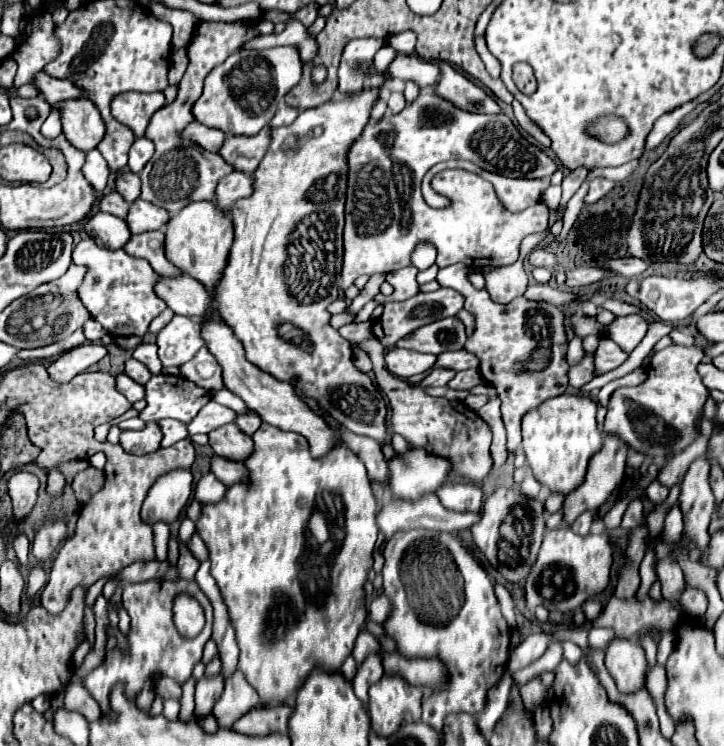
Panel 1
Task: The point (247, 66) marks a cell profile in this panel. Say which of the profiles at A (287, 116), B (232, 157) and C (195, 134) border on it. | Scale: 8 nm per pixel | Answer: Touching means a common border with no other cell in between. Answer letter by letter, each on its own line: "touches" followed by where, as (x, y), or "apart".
A: touches (275, 114)
B: touches (246, 135)
C: touches (209, 126)

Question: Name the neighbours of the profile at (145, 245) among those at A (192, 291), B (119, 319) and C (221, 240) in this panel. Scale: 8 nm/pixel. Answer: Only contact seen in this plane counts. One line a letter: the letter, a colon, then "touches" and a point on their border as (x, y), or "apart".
A: touches (169, 275)
B: touches (142, 259)
C: touches (166, 256)

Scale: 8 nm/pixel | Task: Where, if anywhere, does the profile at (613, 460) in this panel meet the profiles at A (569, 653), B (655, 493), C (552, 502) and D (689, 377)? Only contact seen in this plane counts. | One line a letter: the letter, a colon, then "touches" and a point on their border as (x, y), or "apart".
A: apart
B: apart
C: touches (562, 503)
D: touches (620, 439)

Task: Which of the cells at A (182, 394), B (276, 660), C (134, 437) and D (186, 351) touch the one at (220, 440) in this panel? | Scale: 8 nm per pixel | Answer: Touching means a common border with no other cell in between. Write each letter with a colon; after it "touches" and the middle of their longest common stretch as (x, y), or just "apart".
A: apart
B: touches (252, 448)
C: apart
D: apart

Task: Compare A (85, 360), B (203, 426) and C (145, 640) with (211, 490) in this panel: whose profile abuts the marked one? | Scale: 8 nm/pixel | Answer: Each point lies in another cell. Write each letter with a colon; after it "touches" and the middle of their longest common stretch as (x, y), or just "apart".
A: apart
B: apart
C: apart

